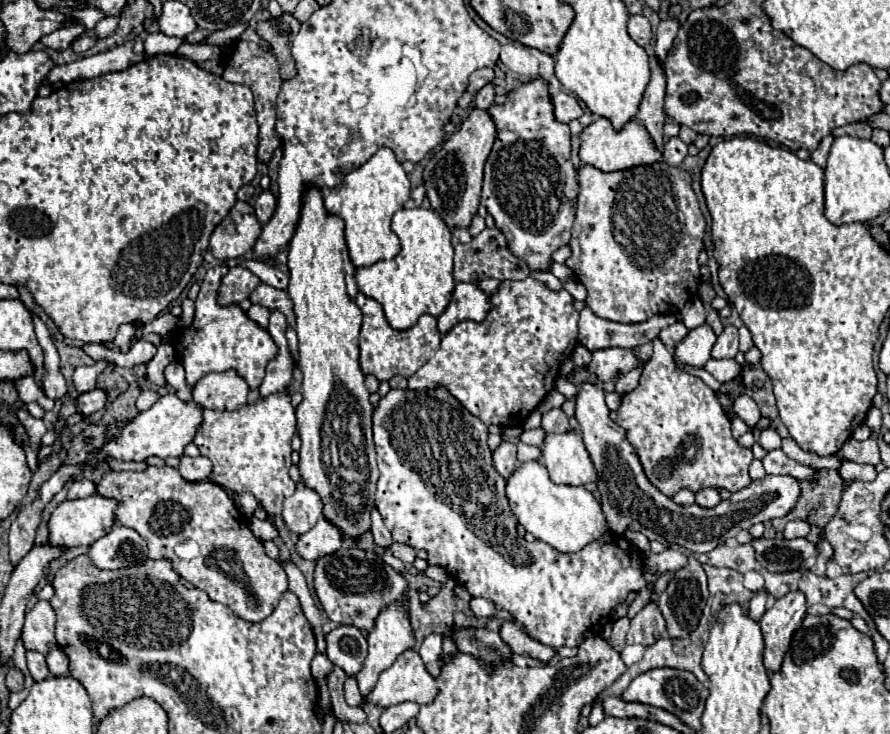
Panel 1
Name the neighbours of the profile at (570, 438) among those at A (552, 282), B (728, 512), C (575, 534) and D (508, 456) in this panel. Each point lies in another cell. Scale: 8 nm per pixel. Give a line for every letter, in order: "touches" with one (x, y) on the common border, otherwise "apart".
A: apart
B: touches (589, 455)
C: touches (553, 481)
D: apart

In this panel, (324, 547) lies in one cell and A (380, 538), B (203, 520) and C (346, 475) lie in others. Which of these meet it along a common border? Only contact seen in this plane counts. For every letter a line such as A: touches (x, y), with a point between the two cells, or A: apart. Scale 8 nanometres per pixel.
A: apart
B: apart
C: touches (335, 527)

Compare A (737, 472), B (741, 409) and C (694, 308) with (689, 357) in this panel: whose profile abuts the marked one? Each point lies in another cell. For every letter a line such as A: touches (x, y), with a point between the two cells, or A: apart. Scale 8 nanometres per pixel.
A: touches (674, 357)
B: apart
C: touches (697, 326)

